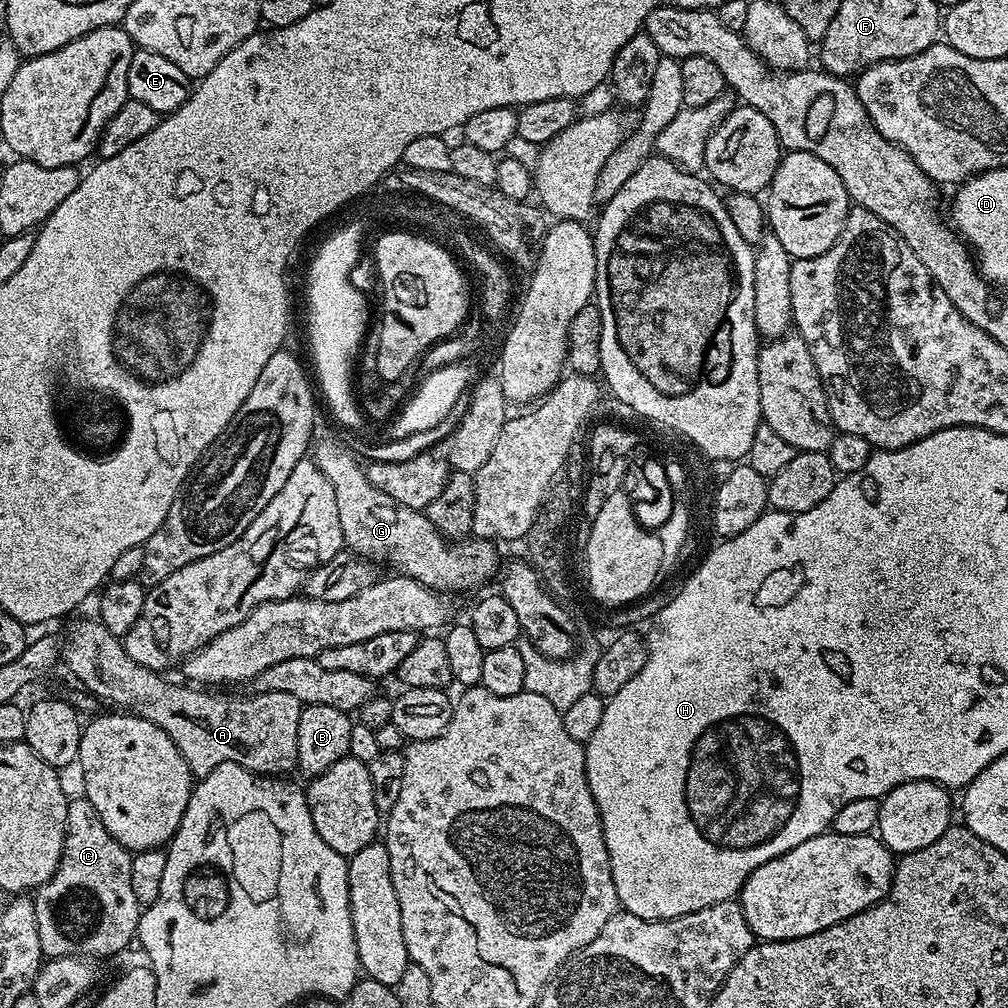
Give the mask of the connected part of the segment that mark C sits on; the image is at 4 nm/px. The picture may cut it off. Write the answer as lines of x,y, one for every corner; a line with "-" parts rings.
87,798
69,800
66,814
66,838
64,849
60,855
54,874
41,886
35,889
32,905
34,918
38,920
38,942
40,951
45,957
53,956
112,956
120,952
128,943
137,939
136,928
140,925
142,905
134,898
134,890
130,883
130,862
133,853
123,848
102,826
102,818
98,818
98,810

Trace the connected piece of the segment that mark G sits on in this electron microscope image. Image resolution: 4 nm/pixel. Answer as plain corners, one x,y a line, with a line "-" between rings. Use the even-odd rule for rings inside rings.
332,440
318,444
314,448
314,459
322,474
330,478
330,486
334,486
344,543
355,555
373,562
385,560
392,567
389,569
414,578
422,586
441,594
472,592
487,580
497,579
502,559
496,553
497,545
493,541
465,538
456,543
449,542
423,511
394,502
394,498
382,494
382,490
372,485
365,465
359,459
356,461
342,445

